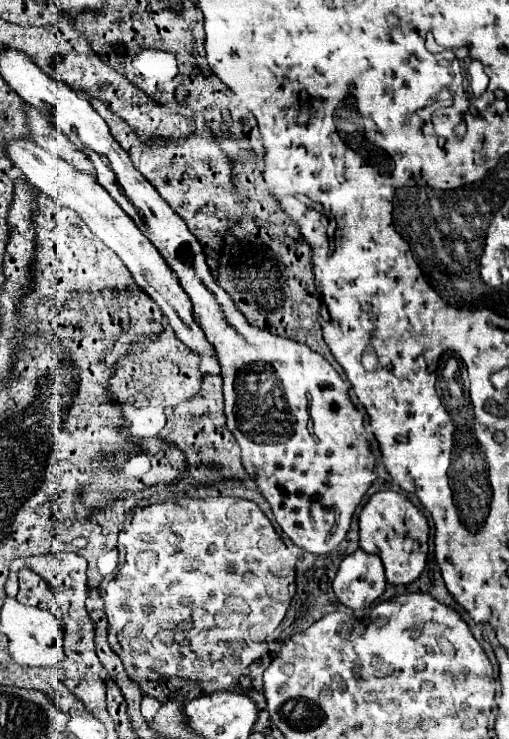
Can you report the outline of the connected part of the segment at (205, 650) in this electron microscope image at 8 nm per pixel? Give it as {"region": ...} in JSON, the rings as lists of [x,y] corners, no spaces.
{"region":[[[218,496],[218,498],[170,498],[170,500],[164,500],[164,502],[154,502],[154,504],[150,504],[150,506],[136,506],[128,516],[126,516],[126,520],[124,520],[124,528],[122,528],[122,532],[120,532],[120,546],[124,548],[124,562],[122,560],[123,554],[119,554],[119,562],[117,563],[117,567],[115,563],[110,567],[100,567],[100,558],[97,562],[97,566],[99,569],[99,573],[103,576],[102,582],[99,586],[99,593],[104,600],[104,612],[106,614],[106,618],[108,618],[108,642],[110,642],[110,646],[114,648],[114,652],[122,658],[122,662],[124,662],[124,666],[128,666],[128,664],[132,664],[132,666],[142,666],[142,668],[150,668],[150,670],[154,670],[154,672],[158,672],[158,674],[162,674],[162,676],[182,676],[182,678],[190,678],[190,680],[194,680],[194,682],[198,682],[200,684],[200,688],[204,688],[204,692],[218,692],[218,670],[222,670],[222,676],[230,676],[230,678],[234,678],[234,672],[236,672],[236,682],[238,682],[238,676],[242,674],[242,670],[244,668],[248,668],[252,662],[256,662],[258,658],[262,658],[266,652],[268,652],[268,636],[278,628],[278,624],[284,620],[284,616],[286,616],[286,612],[288,612],[288,608],[290,608],[290,602],[292,602],[292,598],[296,596],[296,560],[292,558],[292,554],[290,554],[290,550],[286,548],[286,544],[282,542],[282,538],[276,534],[276,530],[274,530],[274,526],[270,524],[270,520],[266,518],[266,514],[252,502],[252,500],[246,500],[246,498],[234,498],[234,496]]]}

